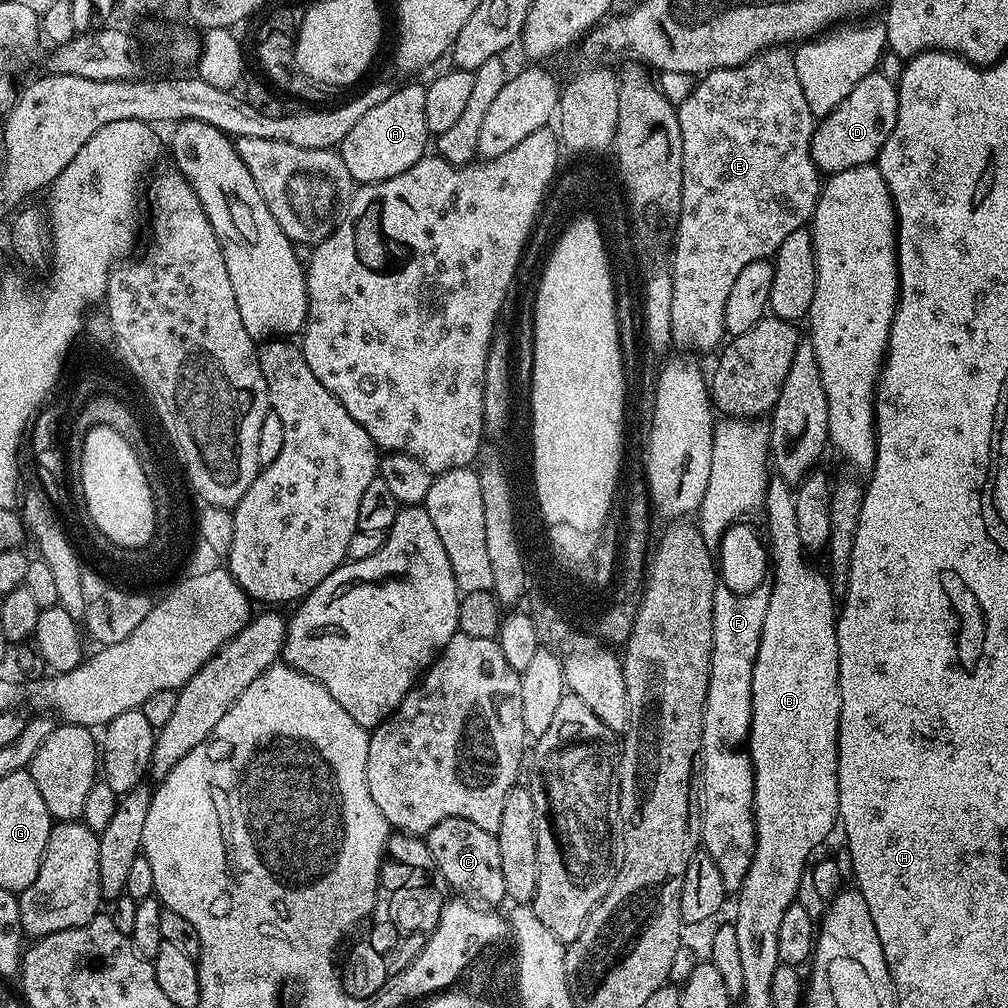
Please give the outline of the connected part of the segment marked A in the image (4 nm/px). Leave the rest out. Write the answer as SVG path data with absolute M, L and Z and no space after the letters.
M423 83L408 84L405 88L397 87L386 102L367 111L338 145L340 156L346 162L346 170L350 170L357 185L394 178L394 174L410 170L410 166L414 166L414 162L418 162L426 154L427 148L424 147L427 144L429 147L430 133L426 126L424 89Z

